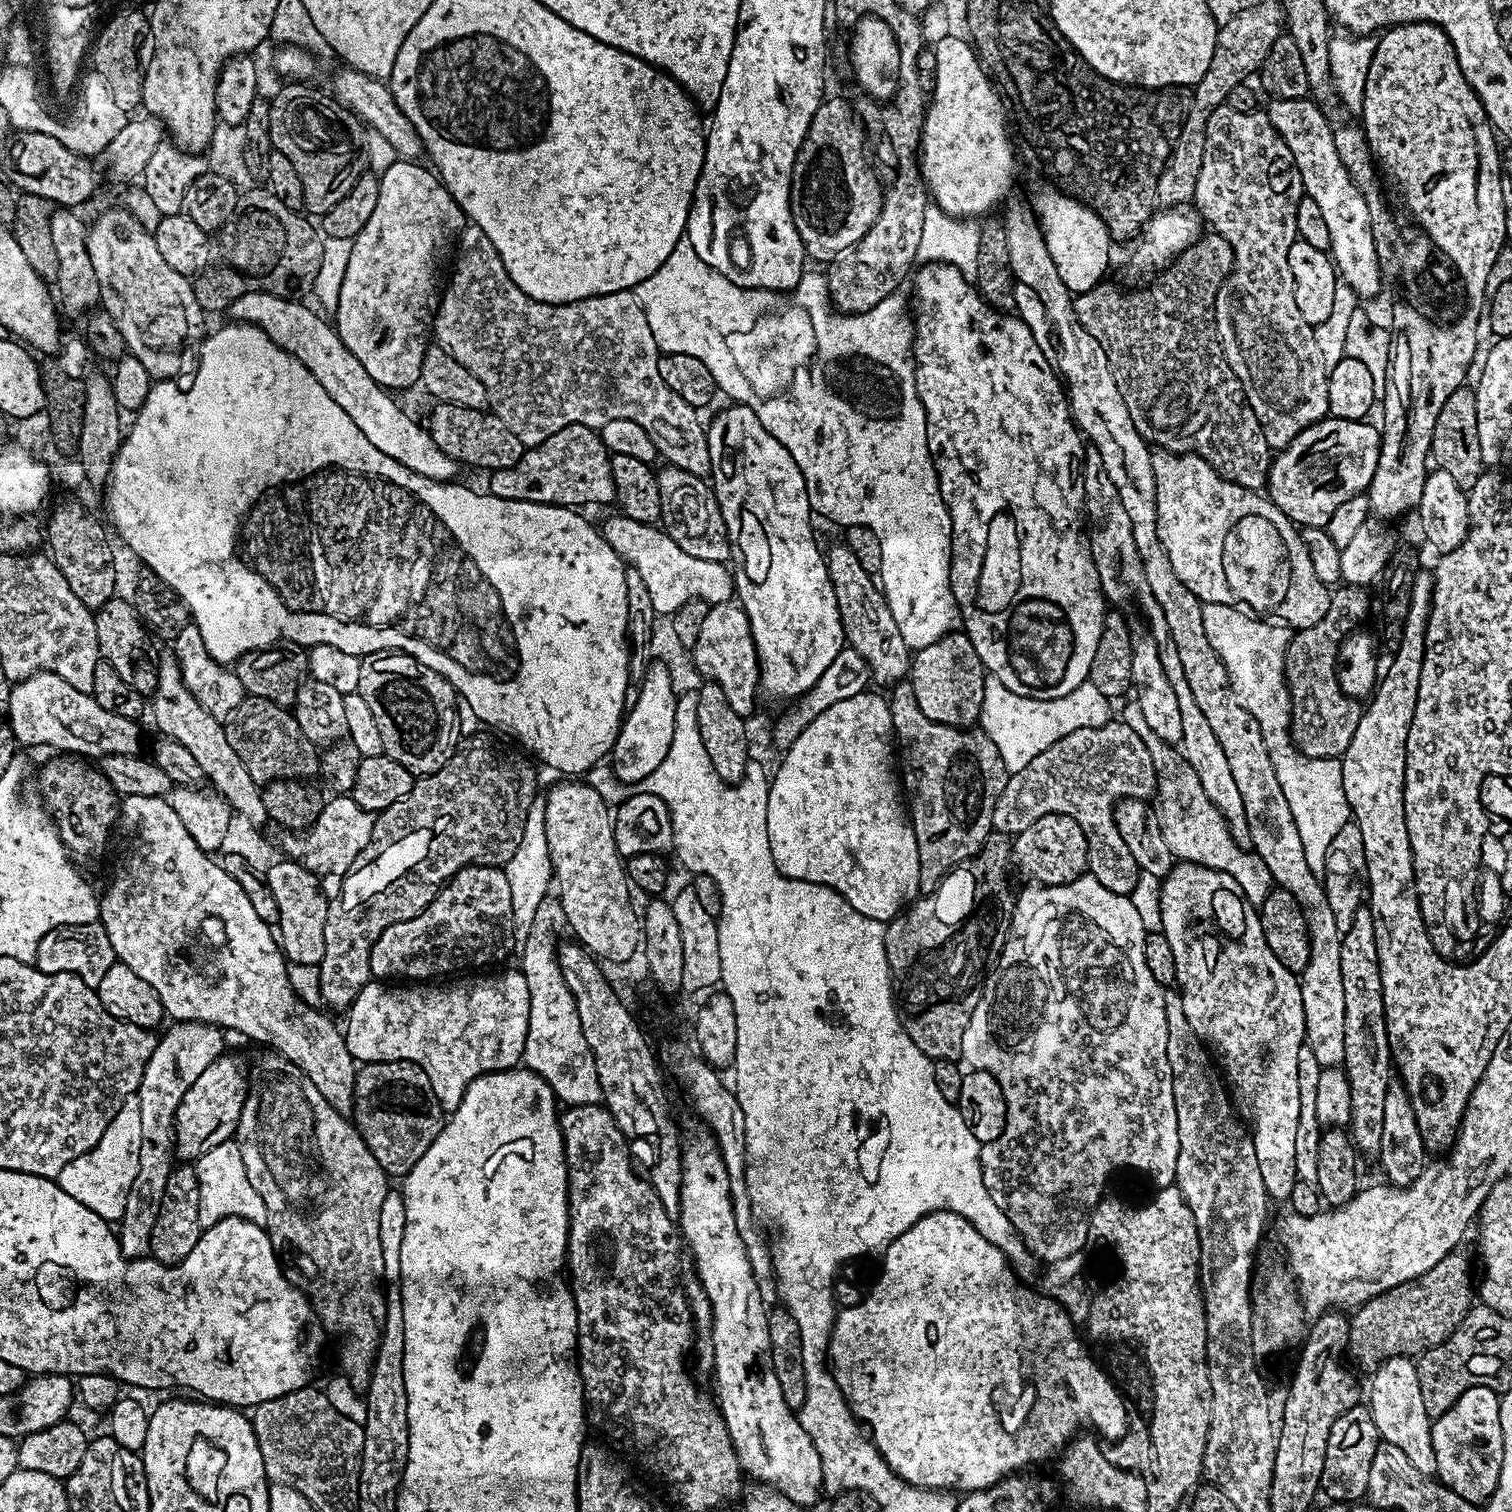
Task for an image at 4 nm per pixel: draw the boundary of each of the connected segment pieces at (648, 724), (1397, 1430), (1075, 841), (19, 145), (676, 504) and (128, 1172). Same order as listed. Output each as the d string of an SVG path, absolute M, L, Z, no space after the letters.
M652 662L638 685L638 702L627 709L610 753L611 775L625 786L639 786L647 776L654 774L654 770L662 766L662 758L670 754L670 742L674 742L674 718L678 696L664 665Z
M1395 1356L1375 1369L1371 1376L1372 1385L1366 1388L1366 1404L1374 1418L1374 1426L1380 1431L1381 1441L1398 1446L1398 1450L1410 1458L1410 1466L1414 1466L1414 1470L1429 1478L1435 1477L1433 1417L1426 1414L1426 1405L1422 1402L1422 1386L1418 1386L1416 1360L1410 1356Z
M1046 814L1026 830L1015 833L1012 840L1012 858L1029 881L1041 886L1046 884L1069 884L1088 872L1088 839L1074 818L1066 814Z
M26 132L17 137L16 141L11 141L10 180L21 193L29 192L40 196L49 205L63 206L68 210L75 209L75 204L86 203L95 194L96 172L92 169L93 161L89 157L79 156L74 150L62 146L62 142L58 142L58 138L50 138L50 134Z
M664 466L656 472L658 498L662 498L660 520L665 532L686 554L702 558L706 562L724 564L733 559L734 549L728 538L726 522L716 501L716 493L701 477L690 474L685 468Z
M136 1110L117 1115L95 1148L85 1156L72 1161L70 1167L60 1171L58 1183L66 1194L81 1200L86 1207L94 1210L103 1220L116 1222L122 1216L122 1197L127 1193L139 1170L139 1150L144 1140L140 1113Z

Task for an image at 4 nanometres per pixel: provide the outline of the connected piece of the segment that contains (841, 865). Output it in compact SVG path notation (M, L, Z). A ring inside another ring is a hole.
M865 690L855 694L854 698L835 703L806 726L806 730L802 731L798 740L783 753L782 758L784 761L781 762L780 769L771 777L766 806L766 830L770 838L770 850L780 873L791 880L805 880L834 889L838 894L842 894L842 898L846 898L846 902L850 902L850 906L854 906L854 910L858 910L858 914L866 914L866 918L887 922L900 915L905 906L911 905L920 896L920 867L918 838L914 834L912 818L902 795L902 780L894 759L894 729L887 699L883 695L875 696L872 690Z

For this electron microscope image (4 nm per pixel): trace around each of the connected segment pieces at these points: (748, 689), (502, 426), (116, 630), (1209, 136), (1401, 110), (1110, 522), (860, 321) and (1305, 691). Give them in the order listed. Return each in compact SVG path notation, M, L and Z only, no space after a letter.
M735 599L709 607L702 622L702 631L698 633L698 642L694 642L690 650L690 657L701 676L722 686L726 702L734 706L734 714L751 717L751 712L756 708L756 692L758 696L761 691L760 660L756 657L750 622Z
M439 402L431 406L432 413L426 419L428 433L434 438L438 450L454 458L457 465L469 464L472 468L488 468L487 470L509 468L526 451L526 445L518 442L514 430L510 430L510 426L506 426L506 422L502 422L502 418L498 418L490 410Z
M113 598L105 602L101 608L95 609L96 629L98 630L98 646L103 660L110 662L114 670L118 670L122 682L145 698L151 697L158 686L157 657L152 656L152 648L148 645L150 632L142 623L135 607L121 598Z
M1224 103L1220 108L1214 110L1210 120L1206 125L1206 144L1205 153L1202 157L1202 170L1199 171L1197 190L1194 199L1194 207L1205 221L1212 223L1211 231L1218 235L1229 244L1232 253L1236 255L1236 273L1231 283L1224 287L1220 292L1219 315L1214 327L1217 330L1217 338L1221 344L1221 350L1228 362L1231 372L1237 376L1238 382L1244 391L1244 398L1251 408L1252 413L1258 418L1262 426L1262 434L1266 438L1269 449L1283 450L1295 436L1302 430L1306 430L1312 424L1325 419L1329 415L1328 411L1328 373L1329 369L1322 364L1322 355L1318 354L1317 343L1314 342L1315 327L1302 318L1298 311L1298 302L1294 302L1294 274L1290 270L1290 246L1296 239L1296 215L1301 200L1305 199L1302 178L1298 174L1298 166L1294 162L1294 154L1290 154L1290 146L1278 134L1278 130L1268 120L1267 111L1257 110L1255 112L1243 112L1234 110L1228 103Z
M1398 24L1377 39L1374 58L1366 74L1362 127L1379 171L1396 183L1405 206L1412 211L1411 219L1456 269L1466 297L1464 317L1462 312L1459 318L1451 322L1437 322L1422 315L1407 302L1401 302L1392 312L1391 327L1395 332L1395 343L1400 343L1404 348L1416 347L1416 352L1396 350L1391 353L1382 393L1383 399L1388 399L1384 404L1384 412L1388 417L1383 427L1388 427L1389 432L1383 433L1382 440L1386 446L1381 447L1380 461L1366 495L1371 511L1376 516L1380 515L1377 517L1381 521L1388 522L1391 516L1400 516L1408 511L1411 513L1418 508L1426 468L1420 464L1404 463L1407 460L1429 459L1438 410L1442 410L1446 398L1450 398L1454 390L1465 387L1468 367L1476 356L1476 327L1479 324L1481 327L1482 313L1486 308L1486 278L1499 252L1506 247L1506 213L1502 210L1502 152L1499 147L1496 149L1498 136L1488 121L1486 110L1470 82L1466 82L1454 46L1438 24Z
M1091 446L1085 447L1082 461L1084 473L1084 516L1086 517L1086 531L1090 554L1094 558L1094 566L1098 570L1100 589L1104 591L1105 601L1120 606L1131 592L1140 595L1140 608L1148 619L1147 631L1156 639L1158 654L1161 655L1162 668L1170 685L1178 694L1179 713L1182 714L1182 738L1178 743L1182 759L1188 763L1198 774L1198 780L1202 782L1202 788L1206 790L1206 796L1214 802L1216 809L1222 814L1222 818L1228 823L1232 831L1232 837L1238 841L1248 840L1248 826L1246 824L1246 809L1242 806L1242 794L1238 794L1238 786L1234 783L1234 777L1230 774L1230 766L1226 763L1226 753L1222 751L1222 745L1218 743L1218 737L1214 730L1210 730L1210 722L1202 714L1198 702L1194 702L1194 694L1190 694L1190 685L1186 682L1186 674L1182 674L1182 662L1178 659L1178 650L1170 638L1170 630L1166 626L1166 618L1162 614L1162 606L1154 598L1154 594L1148 590L1146 574L1138 554L1138 546L1134 546L1134 530L1130 526L1130 517L1122 506L1122 498L1118 498L1118 489L1114 482L1110 482L1110 474L1104 472L1102 458L1098 450Z
M682 239L678 246L674 246L670 258L650 274L634 289L640 299L642 310L646 310L646 322L650 322L650 334L654 334L654 342L664 354L690 354L690 358L698 358L698 362L706 365L706 370L714 378L717 389L729 397L729 401L744 404L754 414L758 414L758 422L766 426L786 450L790 450L790 458L798 462L798 470L802 470L806 482L806 494L817 517L825 516L828 520L840 524L844 528L854 526L866 526L878 536L878 542L882 546L882 566L878 575L878 583L884 596L888 599L890 614L894 614L894 622L898 622L898 631L906 641L909 650L925 648L930 642L938 642L947 632L957 631L961 623L960 607L950 586L950 562L952 561L952 523L950 514L946 510L946 502L940 493L936 471L932 465L932 456L928 453L928 419L926 410L918 398L918 386L916 385L916 361L912 355L914 343L914 320L910 315L910 304L903 300L903 295L897 294L882 298L878 306L874 306L865 312L845 314L837 310L828 295L828 277L823 271L805 271L804 276L792 287L791 292L781 294L768 292L764 288L743 288L730 278L718 274L698 254L694 254L694 246L690 246L688 239Z
M1352 584L1337 587L1330 598L1330 610L1314 626L1299 629L1288 643L1284 676L1288 679L1288 693L1292 695L1292 741L1308 756L1339 758L1346 746L1350 746L1350 738L1354 738L1362 704L1342 690L1336 677L1336 659L1344 637L1368 612L1368 594Z

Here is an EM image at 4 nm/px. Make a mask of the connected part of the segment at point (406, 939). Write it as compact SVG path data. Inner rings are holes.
M471 864L470 867L458 870L458 874L452 876L452 879L436 893L432 904L426 906L426 910L422 910L414 918L403 920L402 922L394 922L394 926L386 926L386 930L382 930L378 942L374 942L374 946L370 950L370 970L372 971L372 976L380 982L428 982L433 978L447 977L444 976L447 972L464 972L467 968L484 968L487 964L496 964L499 960L504 960L511 954L512 943L517 943L517 940L516 925L512 922L510 882L508 881L507 871L503 867L491 864Z

